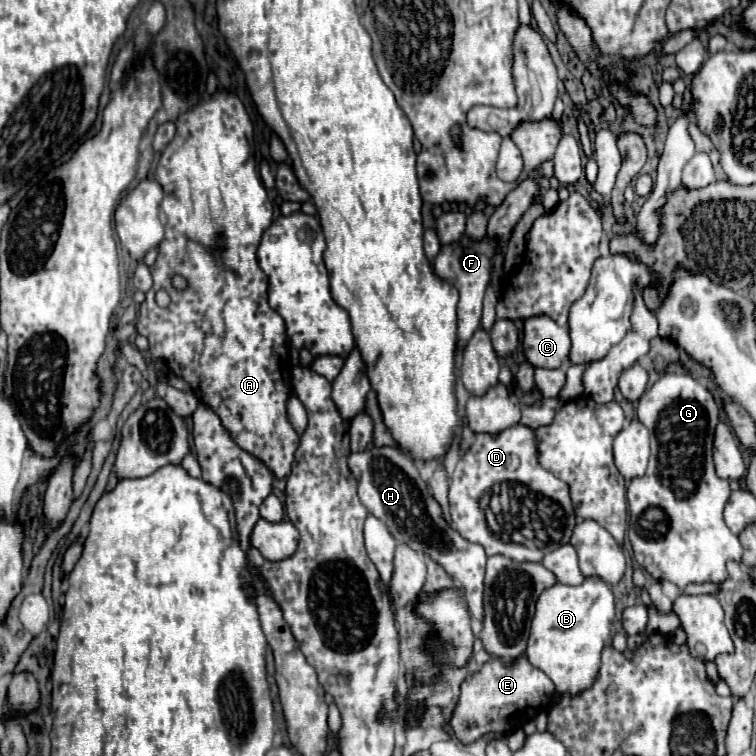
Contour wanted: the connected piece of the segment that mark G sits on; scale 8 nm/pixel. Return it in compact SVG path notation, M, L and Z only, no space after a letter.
M666 372L644 392L636 414L650 432L652 454L646 474L628 486L628 538L636 562L654 580L668 580L660 583L673 605L678 588L684 590L690 582L718 584L728 576L726 562L740 562L742 556L740 540L728 530L722 514L732 490L726 480L716 476L712 460L720 410L712 392L690 374Z

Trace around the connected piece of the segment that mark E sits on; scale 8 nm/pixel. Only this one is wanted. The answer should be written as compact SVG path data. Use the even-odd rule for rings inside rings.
M526 654L518 656L512 664L504 664L500 658L492 658L462 682L460 698L450 718L450 730L454 738L462 744L474 744L486 734L508 738L512 732L532 720L538 712L546 710L552 704L552 698L552 680L548 680L544 672L532 666Z

